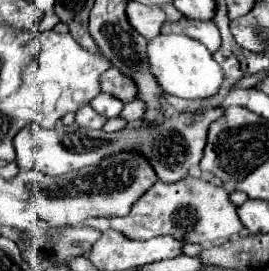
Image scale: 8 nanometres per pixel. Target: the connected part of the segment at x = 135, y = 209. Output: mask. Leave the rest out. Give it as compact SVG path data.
M187 176L175 184L155 182L133 206L127 216L111 216L111 228L127 234L129 238L153 238L159 234L171 234L179 238L179 242L191 244L211 244L215 240L229 240L239 234L243 226L239 226L237 208L229 202L227 190L221 186L213 186L199 178Z

